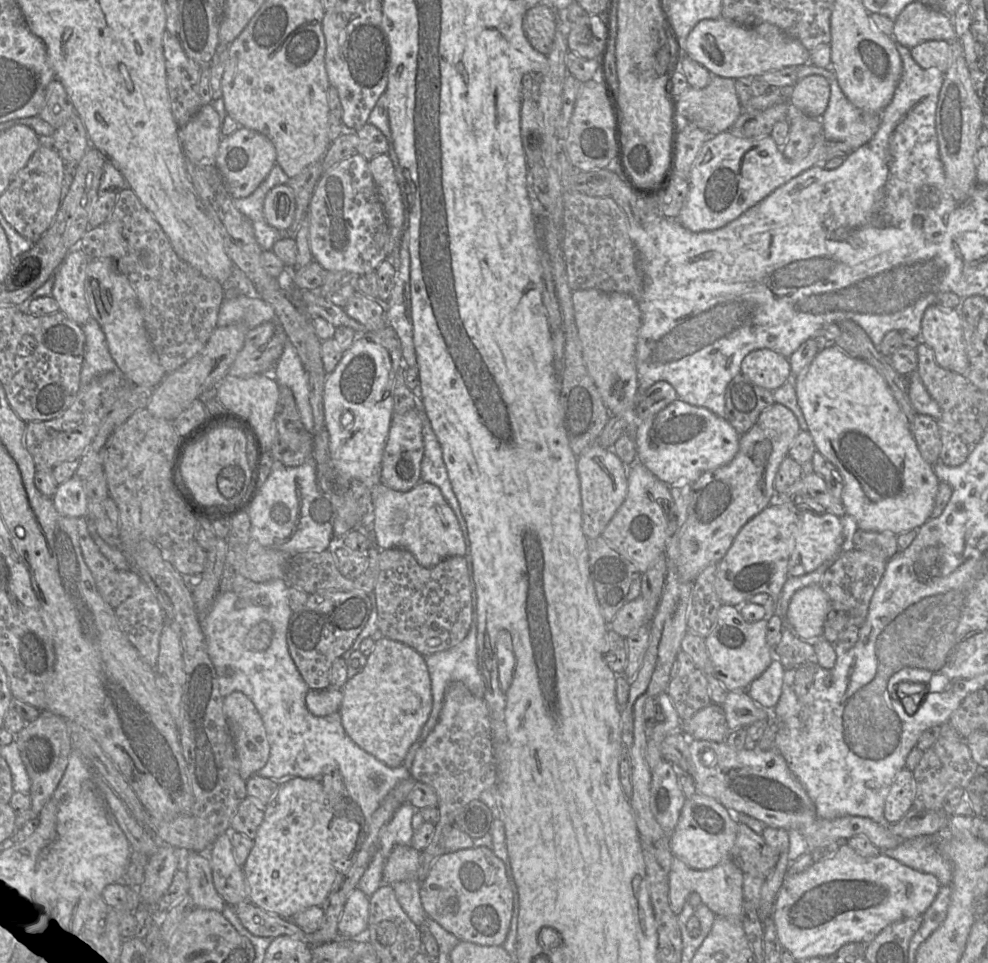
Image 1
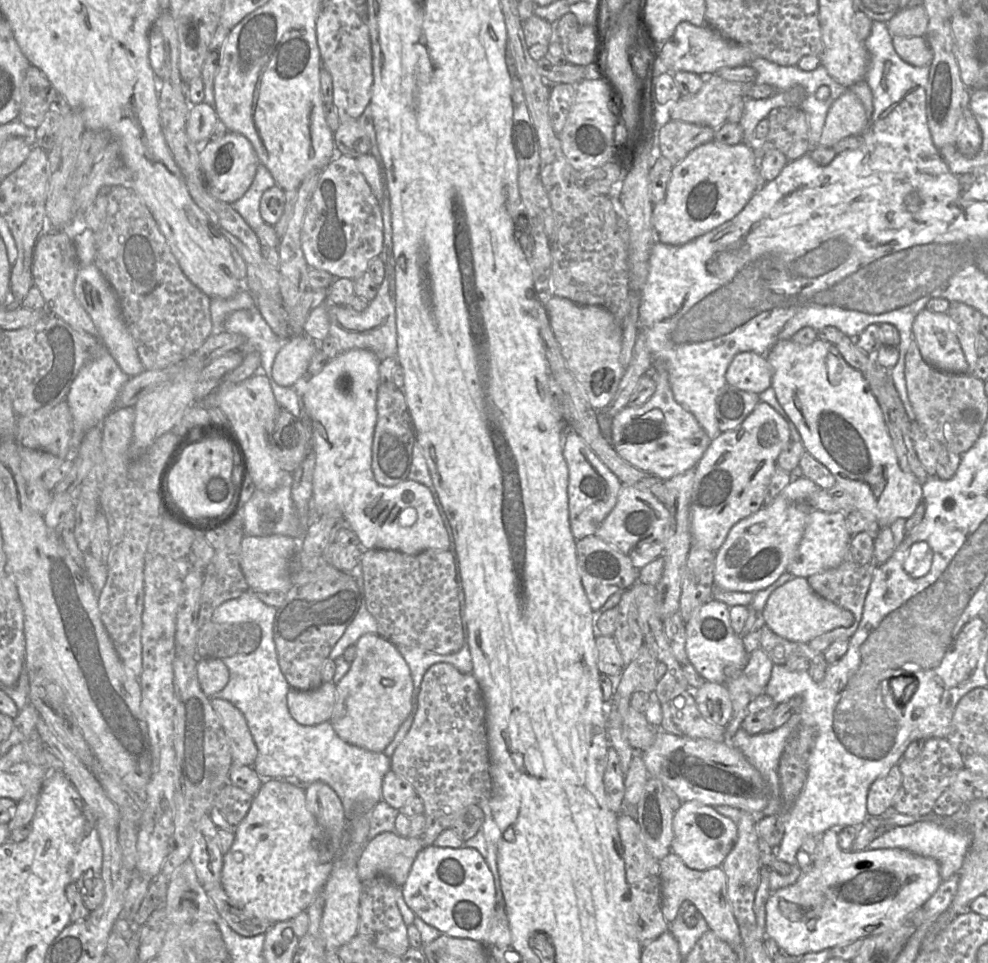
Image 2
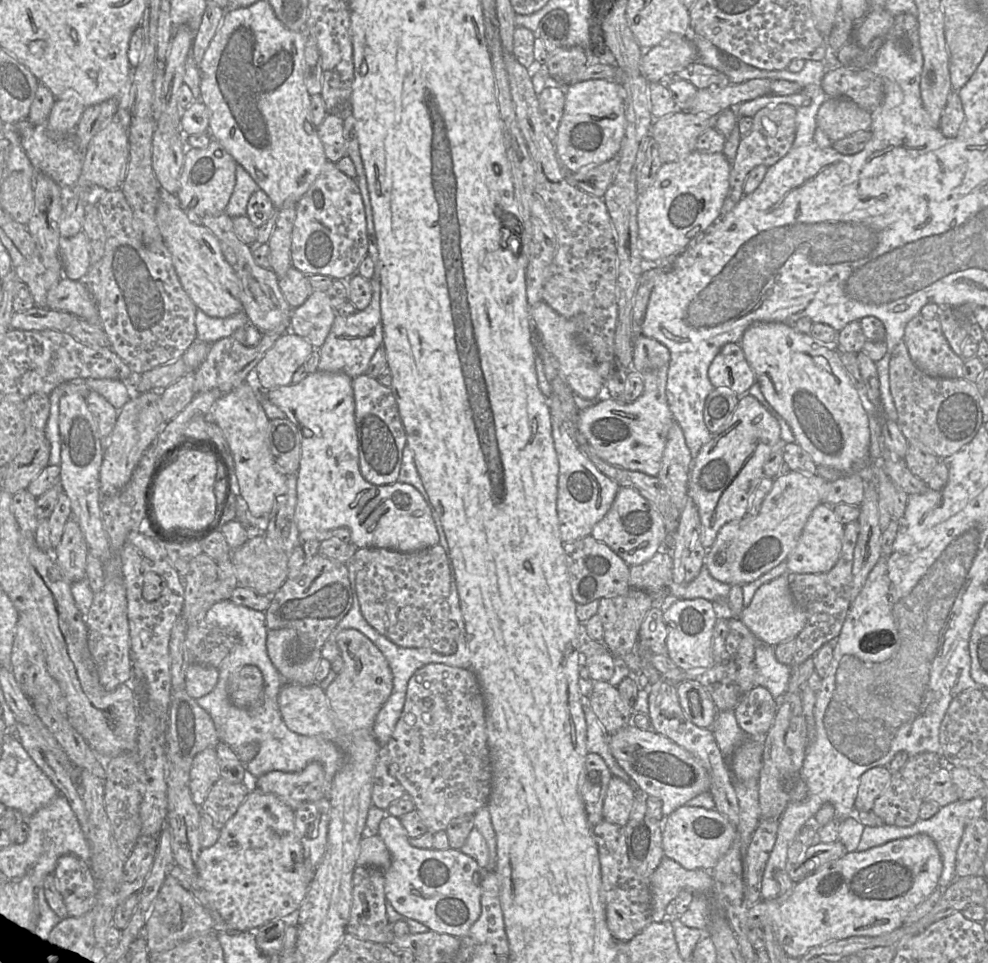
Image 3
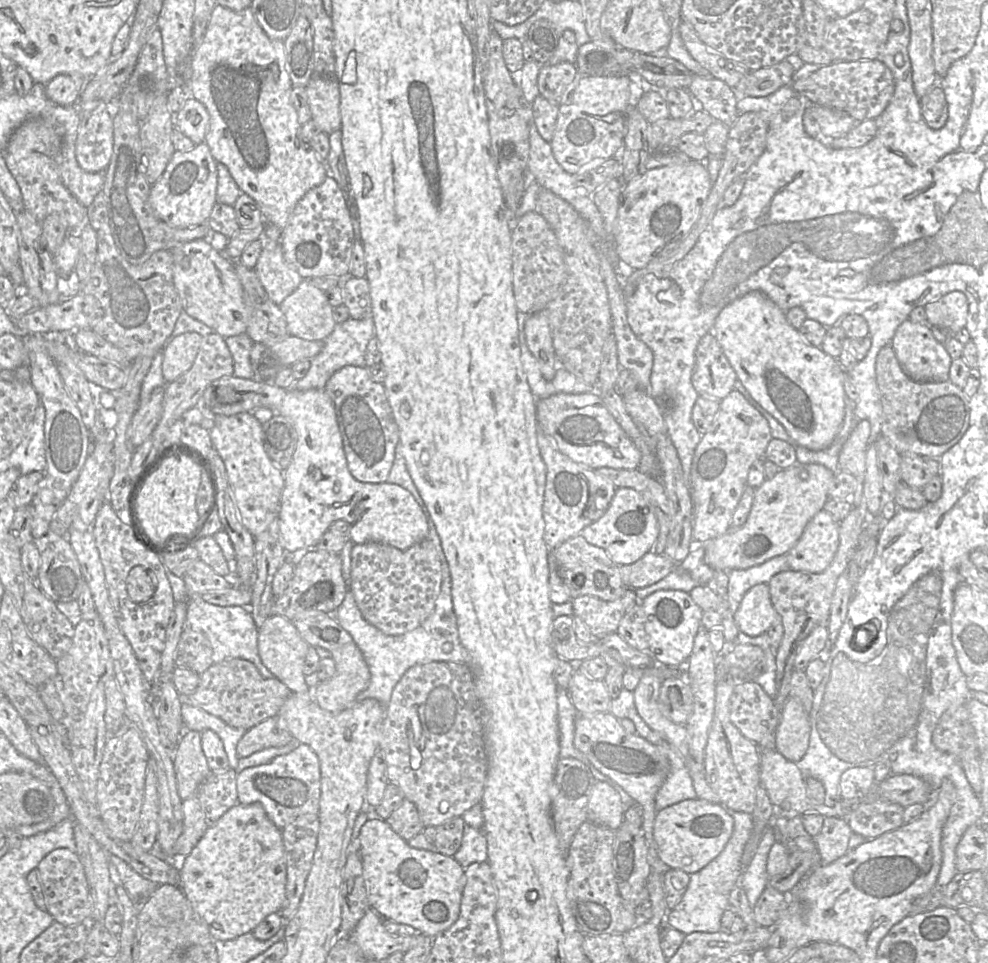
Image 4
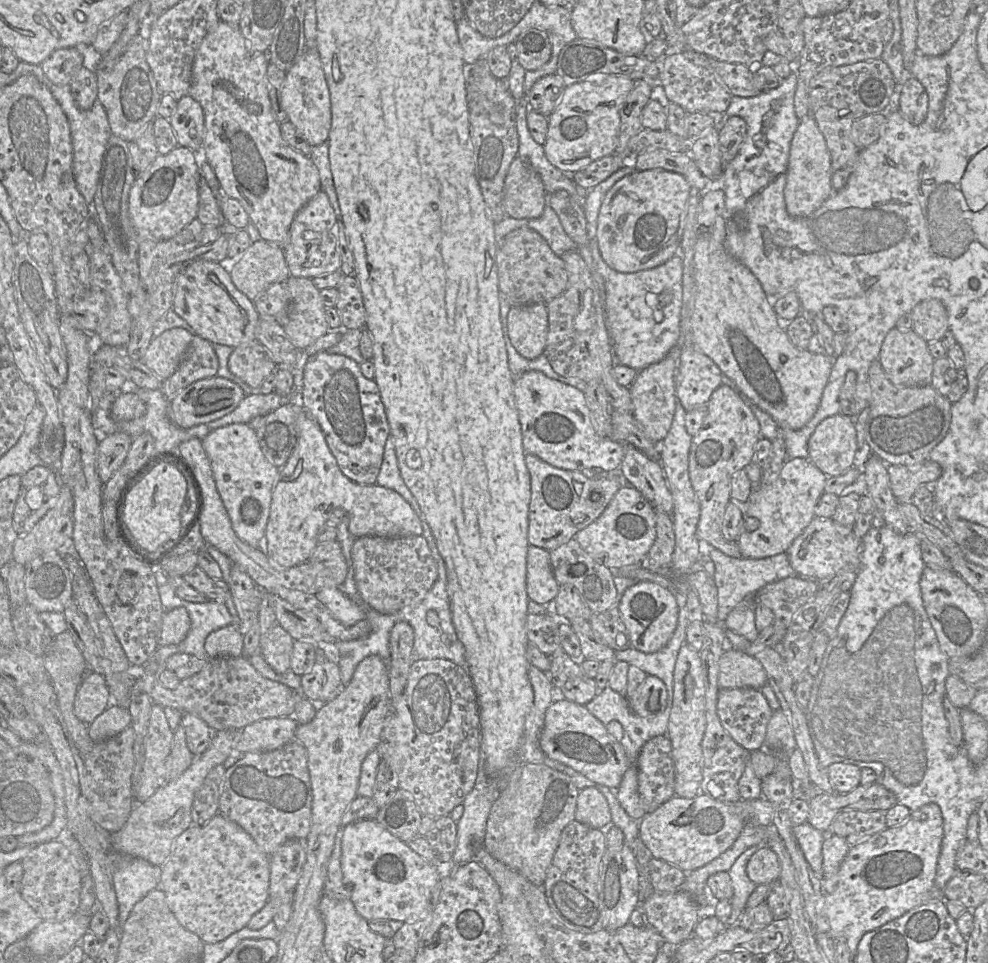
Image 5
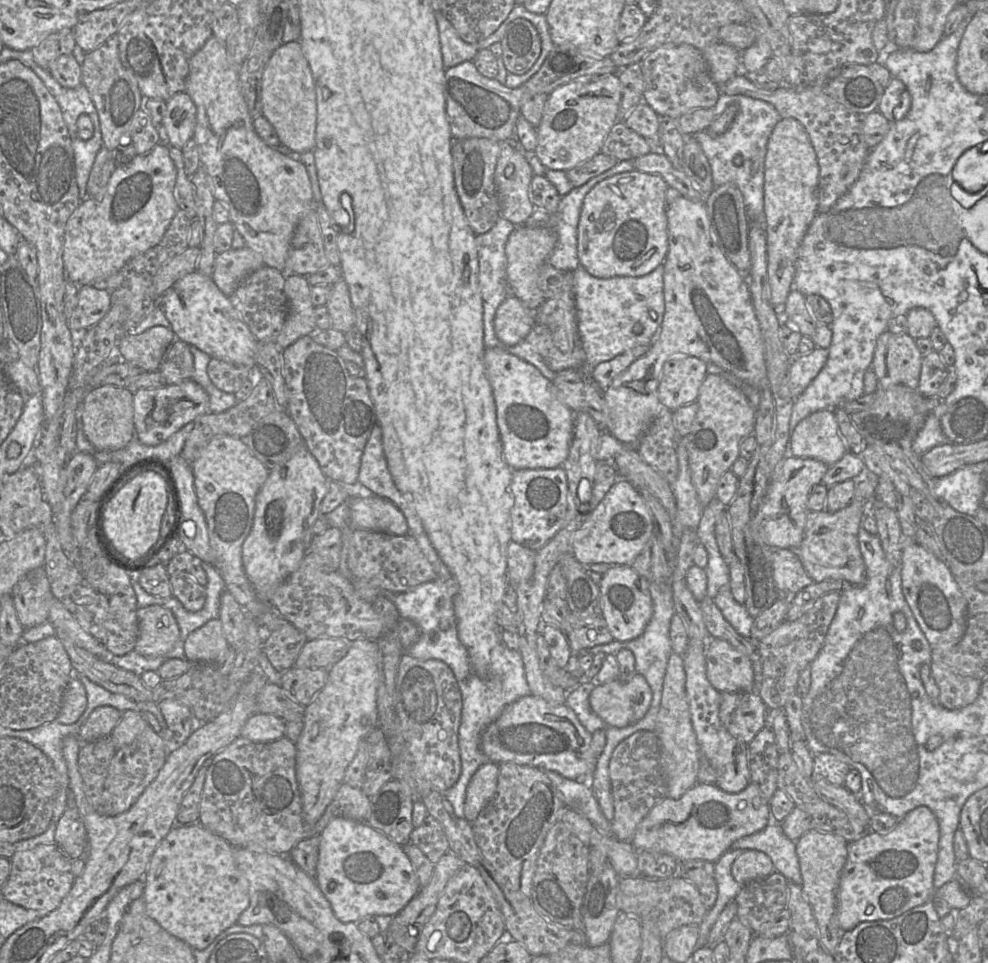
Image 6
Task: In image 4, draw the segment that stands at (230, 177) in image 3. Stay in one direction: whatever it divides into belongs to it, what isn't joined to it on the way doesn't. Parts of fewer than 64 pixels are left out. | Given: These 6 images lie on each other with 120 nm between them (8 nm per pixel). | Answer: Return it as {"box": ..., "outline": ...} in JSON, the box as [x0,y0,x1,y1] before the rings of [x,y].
{"box":[149,143,217,228],"outline":[[[206,143],[198,144],[189,151],[175,151],[162,176],[151,186],[149,202],[156,215],[176,228],[206,224],[217,202],[217,164]]]}

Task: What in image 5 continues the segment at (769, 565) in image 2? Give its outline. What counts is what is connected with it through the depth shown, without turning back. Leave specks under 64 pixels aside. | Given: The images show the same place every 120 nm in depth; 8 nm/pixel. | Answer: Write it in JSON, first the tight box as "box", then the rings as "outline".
{"box":[736,458,827,559],"outline":[[[807,458],[788,459],[771,484],[754,488],[744,504],[736,503],[741,507],[744,516],[737,542],[742,558],[759,559],[786,552],[816,517],[815,507],[825,492],[827,477]]]}

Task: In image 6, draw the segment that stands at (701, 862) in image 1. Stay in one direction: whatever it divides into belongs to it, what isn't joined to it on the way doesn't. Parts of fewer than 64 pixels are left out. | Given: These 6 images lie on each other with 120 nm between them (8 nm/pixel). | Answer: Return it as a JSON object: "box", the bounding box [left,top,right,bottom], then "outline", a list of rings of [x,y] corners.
{"box":[630,783,769,862],"outline":[[[696,783],[678,799],[665,798],[639,823],[630,842],[636,849],[666,853],[677,859],[716,862],[738,839],[761,831],[769,823],[769,801],[749,783],[738,793]]]}

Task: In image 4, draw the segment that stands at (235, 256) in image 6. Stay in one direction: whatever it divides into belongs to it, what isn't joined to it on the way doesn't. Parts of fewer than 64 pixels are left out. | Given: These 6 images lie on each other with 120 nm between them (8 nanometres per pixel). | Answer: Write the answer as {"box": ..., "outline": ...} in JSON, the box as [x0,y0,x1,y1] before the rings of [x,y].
{"box":[253,242,304,305],"outline":[[[264,242],[264,248],[253,269],[270,300],[277,305],[280,305],[304,280],[285,260],[280,243]]]}

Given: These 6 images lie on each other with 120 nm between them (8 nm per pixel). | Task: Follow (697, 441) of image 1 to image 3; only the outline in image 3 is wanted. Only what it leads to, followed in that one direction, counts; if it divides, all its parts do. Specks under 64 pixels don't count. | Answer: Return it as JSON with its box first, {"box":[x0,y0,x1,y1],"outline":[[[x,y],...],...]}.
{"box":[579,334,675,475],"outline":[[[642,334],[636,337],[630,370],[637,371],[643,378],[641,396],[630,403],[604,399],[580,411],[579,429],[595,455],[614,466],[658,475],[667,435],[675,423],[666,398],[669,363],[670,352],[666,346]]]}

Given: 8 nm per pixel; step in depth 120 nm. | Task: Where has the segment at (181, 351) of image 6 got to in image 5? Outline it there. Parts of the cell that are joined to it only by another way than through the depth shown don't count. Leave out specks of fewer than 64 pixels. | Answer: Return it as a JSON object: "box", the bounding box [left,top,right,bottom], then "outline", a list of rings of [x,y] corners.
{"box":[161,335,219,401],"outline":[[[193,335],[176,372],[162,382],[161,391],[169,401],[192,383],[217,376],[219,359],[208,340]]]}

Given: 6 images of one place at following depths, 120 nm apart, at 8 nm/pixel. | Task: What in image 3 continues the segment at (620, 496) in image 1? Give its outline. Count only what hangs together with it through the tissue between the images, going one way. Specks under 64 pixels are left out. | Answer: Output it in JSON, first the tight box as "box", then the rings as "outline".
{"box":[547,391,619,543],"outline":[[[551,391],[547,397],[551,433],[558,462],[557,515],[560,537],[563,543],[571,542],[590,535],[593,527],[609,511],[619,491],[619,485],[600,472],[589,457],[583,452],[573,436],[563,424],[560,400]]]}

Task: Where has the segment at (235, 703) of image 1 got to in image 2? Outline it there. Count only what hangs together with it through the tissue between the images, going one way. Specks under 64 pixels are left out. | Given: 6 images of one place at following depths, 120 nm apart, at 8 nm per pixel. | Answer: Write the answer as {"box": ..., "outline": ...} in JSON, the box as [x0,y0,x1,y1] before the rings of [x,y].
{"box":[211,699,258,766],"outline":[[[211,699],[211,704],[218,714],[229,740],[232,761],[241,765],[253,766],[258,749],[243,713],[224,699]]]}

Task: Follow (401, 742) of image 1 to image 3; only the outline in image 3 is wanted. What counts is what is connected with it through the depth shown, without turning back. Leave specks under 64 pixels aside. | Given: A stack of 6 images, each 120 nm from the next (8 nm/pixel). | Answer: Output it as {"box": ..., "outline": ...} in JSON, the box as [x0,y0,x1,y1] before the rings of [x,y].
{"box":[324,630,393,733],"outline":[[[341,630],[336,634],[336,643],[343,667],[324,689],[335,725],[343,733],[371,731],[377,714],[393,689],[391,669],[376,645],[358,630]]]}

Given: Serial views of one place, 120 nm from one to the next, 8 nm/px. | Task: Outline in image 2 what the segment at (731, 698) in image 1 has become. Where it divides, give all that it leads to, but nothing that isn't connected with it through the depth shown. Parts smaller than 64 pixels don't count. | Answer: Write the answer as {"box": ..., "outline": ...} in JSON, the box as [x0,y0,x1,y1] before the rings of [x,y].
{"box":[688,681,733,728],"outline":[[[705,681],[701,687],[689,689],[688,692],[707,721],[724,728],[727,726],[733,713],[733,705],[729,691],[723,683]]]}

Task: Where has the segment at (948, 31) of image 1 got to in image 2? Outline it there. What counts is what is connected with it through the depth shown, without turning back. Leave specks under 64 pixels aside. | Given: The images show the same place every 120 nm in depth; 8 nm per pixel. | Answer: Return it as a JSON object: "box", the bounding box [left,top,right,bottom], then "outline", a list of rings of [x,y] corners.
{"box":[886,4,928,37],"outline":[[[922,4],[912,8],[905,7],[886,24],[892,37],[925,37],[928,15]]]}

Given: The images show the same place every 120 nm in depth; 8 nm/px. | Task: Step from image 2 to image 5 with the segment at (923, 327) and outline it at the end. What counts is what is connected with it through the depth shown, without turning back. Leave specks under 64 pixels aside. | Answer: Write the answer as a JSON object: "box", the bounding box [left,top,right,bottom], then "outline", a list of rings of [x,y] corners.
{"box":[878,328,935,387],"outline":[[[892,328],[886,335],[878,357],[888,379],[900,387],[926,387],[931,384],[935,359],[928,350],[928,342],[913,329],[901,331]]]}

